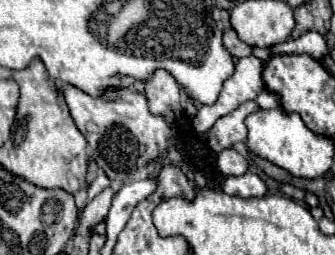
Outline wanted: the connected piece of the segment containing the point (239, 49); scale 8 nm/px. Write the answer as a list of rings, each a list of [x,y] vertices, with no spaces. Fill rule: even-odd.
[[[228,29],[228,31],[224,33],[224,47],[226,47],[234,57],[238,57],[238,59],[248,57],[248,55],[252,53],[252,47],[246,45],[244,41],[240,41],[234,29]]]

